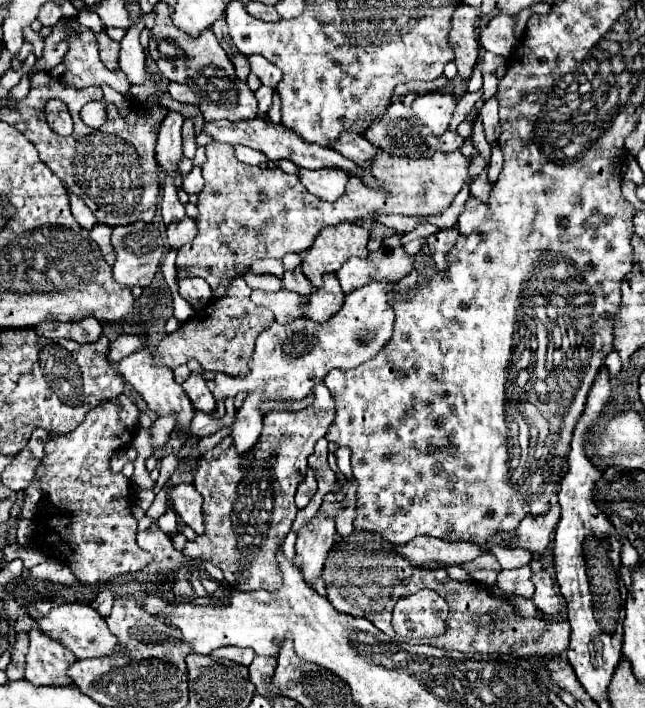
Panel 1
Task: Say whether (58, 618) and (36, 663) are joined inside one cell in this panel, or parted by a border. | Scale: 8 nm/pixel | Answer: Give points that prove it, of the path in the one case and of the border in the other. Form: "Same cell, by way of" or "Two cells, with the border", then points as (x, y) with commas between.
Two cells, with the border (42, 630), (47, 636), (54, 638), (59, 644), (71, 650), (78, 659)

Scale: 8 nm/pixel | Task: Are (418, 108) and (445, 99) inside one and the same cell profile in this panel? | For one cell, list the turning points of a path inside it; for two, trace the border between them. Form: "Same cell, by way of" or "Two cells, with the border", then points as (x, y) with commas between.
Same cell, by way of (432, 104)

